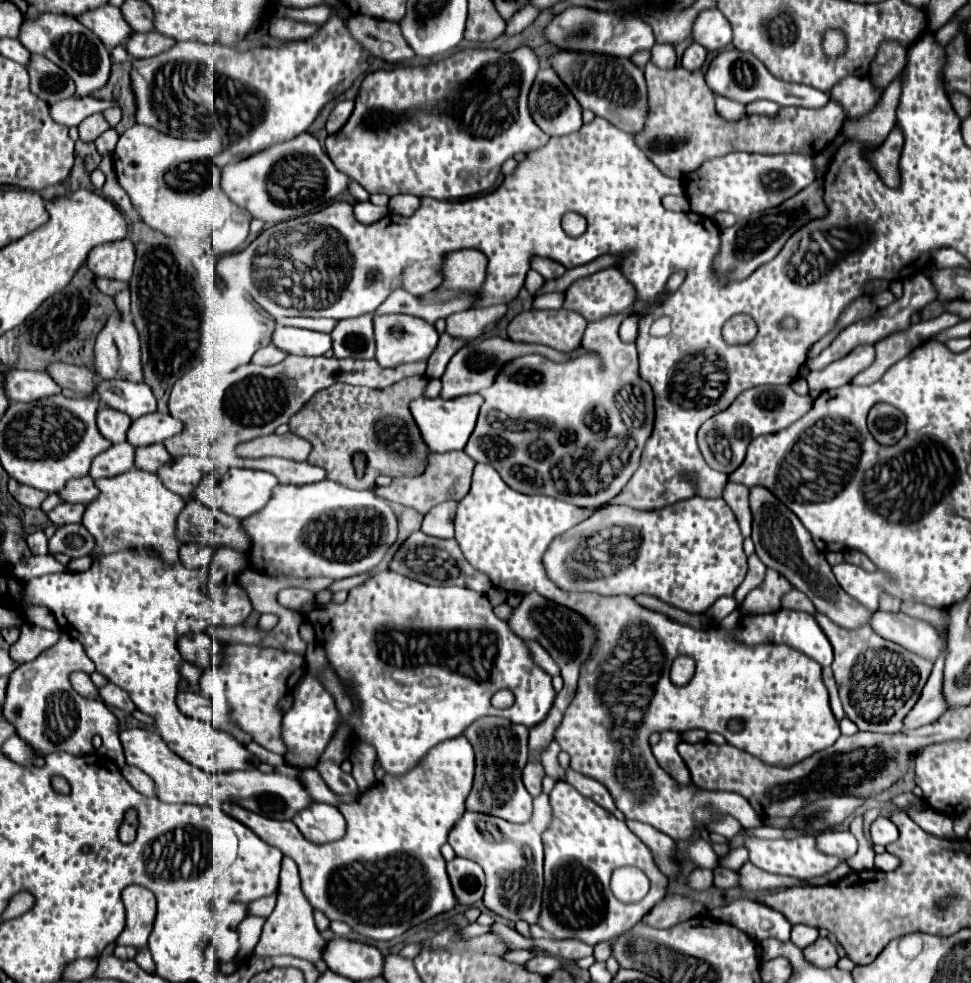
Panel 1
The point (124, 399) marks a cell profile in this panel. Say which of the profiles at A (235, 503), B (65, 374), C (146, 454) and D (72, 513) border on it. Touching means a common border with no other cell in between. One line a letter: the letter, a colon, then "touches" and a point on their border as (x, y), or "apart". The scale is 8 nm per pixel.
A: apart
B: touches (95, 387)
C: apart
D: apart

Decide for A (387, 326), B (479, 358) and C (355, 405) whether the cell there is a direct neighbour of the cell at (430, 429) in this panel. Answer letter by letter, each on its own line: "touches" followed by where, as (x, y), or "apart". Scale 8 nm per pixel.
A: apart
B: touches (458, 396)
C: touches (416, 424)

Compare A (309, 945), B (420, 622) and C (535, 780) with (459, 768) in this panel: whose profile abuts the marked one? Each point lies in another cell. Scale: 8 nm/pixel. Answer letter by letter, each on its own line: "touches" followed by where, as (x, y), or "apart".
A: touches (300, 881)
B: touches (423, 755)
C: apart

